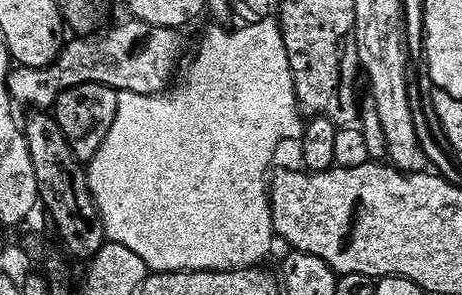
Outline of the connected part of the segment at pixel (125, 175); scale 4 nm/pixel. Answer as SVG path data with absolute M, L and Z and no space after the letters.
M248 21L244 27L236 27L233 31L227 31L224 27L212 27L200 39L200 44L196 47L196 56L193 57L192 63L185 62L182 70L179 72L178 80L180 83L173 82L171 86L163 91L157 91L154 95L146 93L130 93L129 91L119 92L120 100L118 101L118 109L114 113L114 121L110 125L110 133L106 133L106 137L102 141L102 145L98 145L98 153L94 153L92 159L87 160L86 170L88 172L88 188L92 194L92 199L96 203L96 208L100 214L100 220L104 226L104 238L107 242L117 243L118 245L126 245L126 249L138 253L138 257L142 257L142 261L148 267L149 272L158 271L233 271L239 267L252 267L261 262L260 258L264 254L268 255L272 250L272 239L274 232L272 229L272 210L270 209L270 201L268 200L268 184L270 168L273 166L274 151L278 143L283 138L295 136L302 127L302 115L296 105L296 94L294 93L294 81L290 73L290 61L286 57L286 45L282 45L282 33L280 32L280 24L276 21Z

